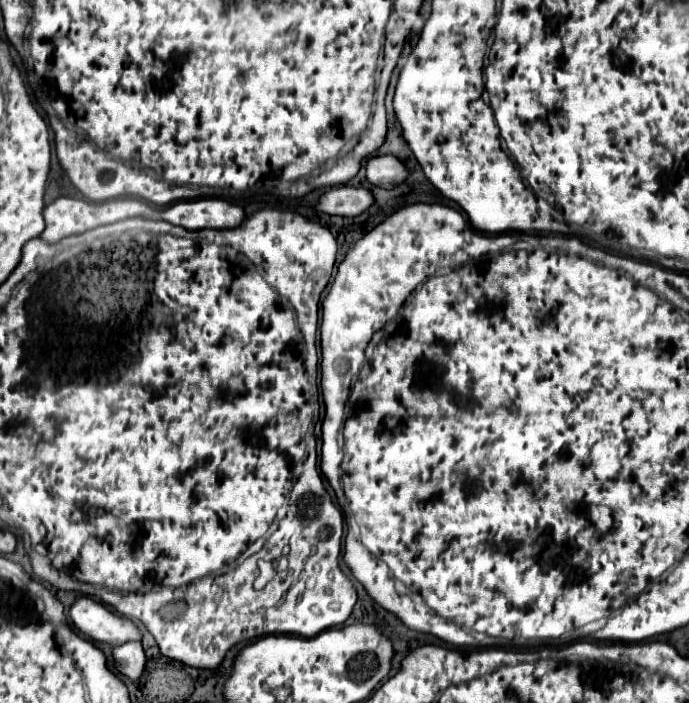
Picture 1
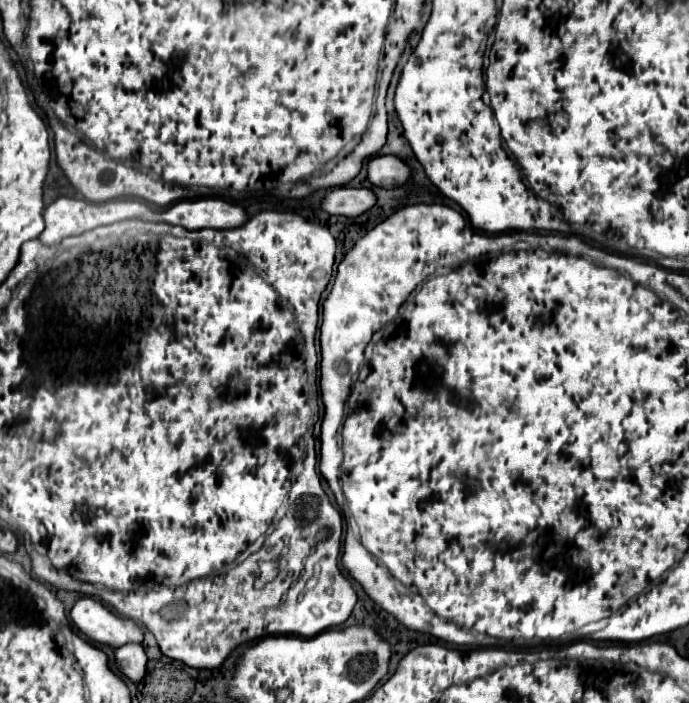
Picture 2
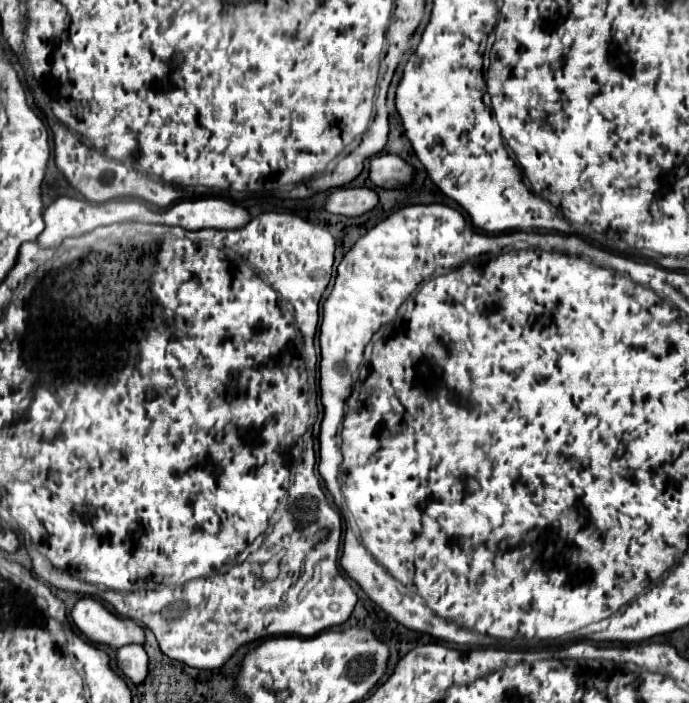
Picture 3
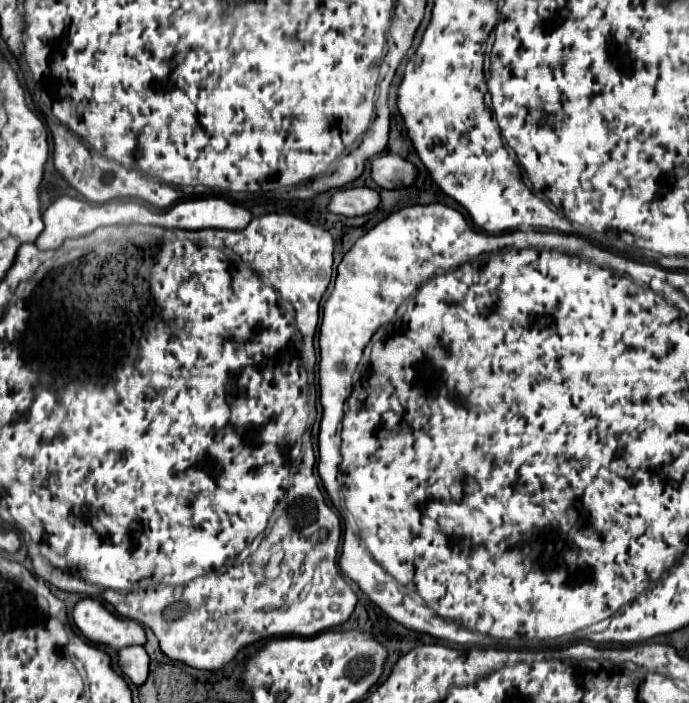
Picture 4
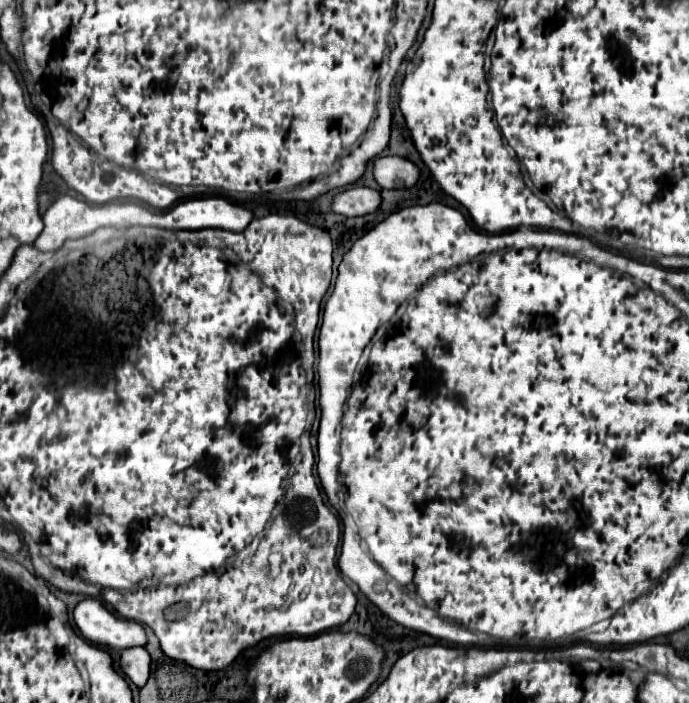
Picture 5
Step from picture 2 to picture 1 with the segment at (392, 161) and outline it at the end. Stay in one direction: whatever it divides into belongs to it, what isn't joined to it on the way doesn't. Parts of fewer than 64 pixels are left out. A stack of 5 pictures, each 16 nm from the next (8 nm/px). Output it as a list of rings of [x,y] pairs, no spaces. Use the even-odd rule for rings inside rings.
[[[372,156],[366,162],[366,178],[372,186],[392,188],[406,180],[408,168],[396,156]]]

